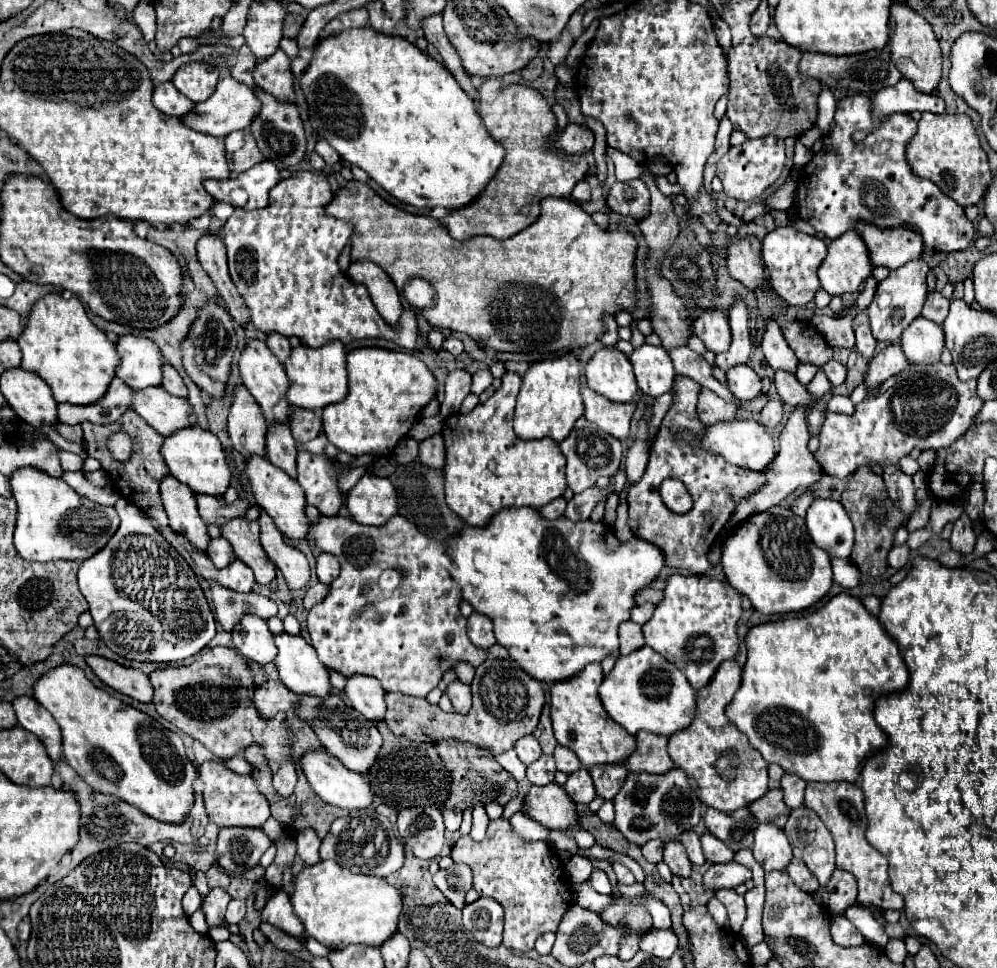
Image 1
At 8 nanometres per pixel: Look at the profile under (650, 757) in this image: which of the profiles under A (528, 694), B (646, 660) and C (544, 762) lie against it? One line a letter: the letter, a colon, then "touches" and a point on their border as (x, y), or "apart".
A: apart
B: touches (652, 733)
C: apart

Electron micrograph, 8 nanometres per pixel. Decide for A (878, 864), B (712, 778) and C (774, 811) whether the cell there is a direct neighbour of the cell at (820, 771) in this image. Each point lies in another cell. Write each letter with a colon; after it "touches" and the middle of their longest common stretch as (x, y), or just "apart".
A: touches (833, 782)
B: touches (736, 726)
C: apart

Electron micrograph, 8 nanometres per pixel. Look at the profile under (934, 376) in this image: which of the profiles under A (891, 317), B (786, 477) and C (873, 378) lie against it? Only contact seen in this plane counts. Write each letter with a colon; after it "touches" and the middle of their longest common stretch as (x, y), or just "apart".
A: apart
B: touches (817, 463)
C: touches (900, 372)

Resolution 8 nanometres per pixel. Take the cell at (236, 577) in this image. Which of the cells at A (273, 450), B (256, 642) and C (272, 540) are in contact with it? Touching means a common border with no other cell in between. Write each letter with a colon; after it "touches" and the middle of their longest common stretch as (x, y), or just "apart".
A: apart
B: apart
C: apart

